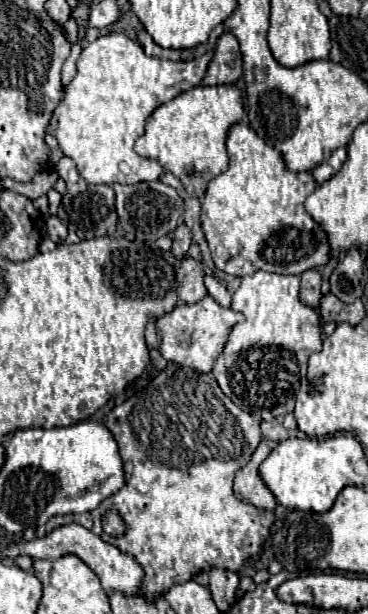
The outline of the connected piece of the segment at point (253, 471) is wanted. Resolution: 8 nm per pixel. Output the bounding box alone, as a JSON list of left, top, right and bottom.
[233,441,276,511]

